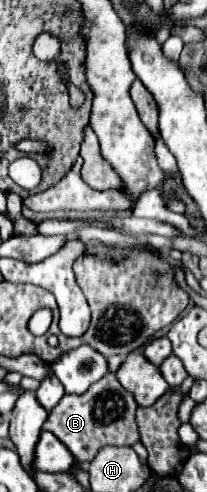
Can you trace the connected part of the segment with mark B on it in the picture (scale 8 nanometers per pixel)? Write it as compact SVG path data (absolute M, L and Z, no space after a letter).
M109 372L101 380L97 380L85 394L65 394L49 412L43 430L53 432L75 456L75 460L91 460L95 458L99 448L107 444L133 446L135 442L139 442L135 410L137 402L133 394L119 384L115 374Z

